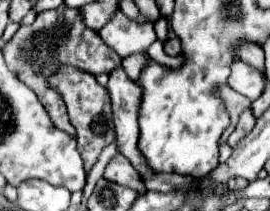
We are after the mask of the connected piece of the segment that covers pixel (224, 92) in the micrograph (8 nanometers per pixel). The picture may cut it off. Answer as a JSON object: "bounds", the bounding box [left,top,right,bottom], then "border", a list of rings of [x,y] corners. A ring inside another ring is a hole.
{"bounds":[217,85,251,143],"border":[[[219,85],[217,95],[221,97],[221,101],[223,101],[223,105],[225,105],[227,113],[229,113],[229,119],[231,119],[229,129],[221,135],[221,143],[225,143],[225,141],[227,141],[227,137],[231,135],[231,131],[235,129],[239,115],[241,115],[241,113],[243,113],[243,109],[247,109],[251,103],[249,103],[249,99],[247,99],[247,97],[241,97],[241,95],[239,95],[237,91],[233,91],[229,85]]]}

